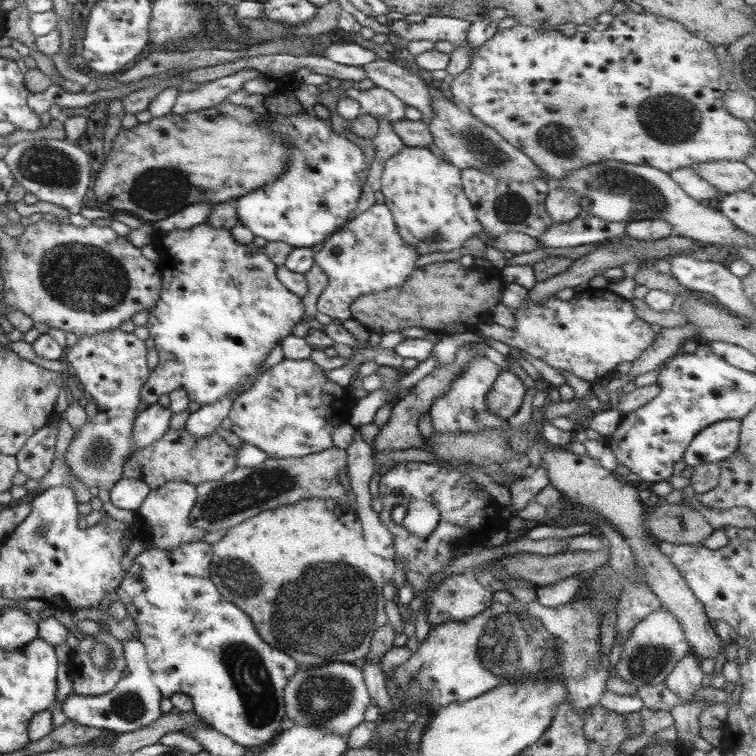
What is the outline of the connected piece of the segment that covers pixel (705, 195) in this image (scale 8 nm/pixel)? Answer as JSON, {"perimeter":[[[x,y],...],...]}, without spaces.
{"perimeter":[[[683,167],[669,172],[669,176],[675,184],[681,187],[681,190],[695,199],[697,202],[716,202],[721,194],[718,194],[717,189],[705,179],[701,179],[694,170],[690,167]]]}

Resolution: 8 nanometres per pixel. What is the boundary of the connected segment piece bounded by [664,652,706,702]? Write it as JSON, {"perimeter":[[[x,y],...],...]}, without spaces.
{"perimeter":[[[692,652],[683,656],[665,677],[664,683],[675,692],[683,702],[693,698],[693,692],[706,681],[706,676],[699,668],[699,658]]]}

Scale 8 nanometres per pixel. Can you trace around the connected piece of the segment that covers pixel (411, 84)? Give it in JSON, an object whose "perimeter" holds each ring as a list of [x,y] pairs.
{"perimeter":[[[376,58],[373,63],[359,67],[374,86],[391,92],[405,106],[415,108],[421,113],[420,121],[427,125],[432,107],[430,89],[412,70],[405,70],[394,62]]]}

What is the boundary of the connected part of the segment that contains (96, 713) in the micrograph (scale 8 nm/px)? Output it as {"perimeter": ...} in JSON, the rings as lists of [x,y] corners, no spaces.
{"perimeter":[[[136,639],[122,642],[125,666],[129,669],[126,677],[121,677],[111,691],[97,696],[67,696],[62,703],[62,713],[69,721],[91,727],[125,733],[147,726],[155,722],[162,715],[160,702],[162,696],[156,686],[151,682],[149,669],[145,663],[145,648]]]}

